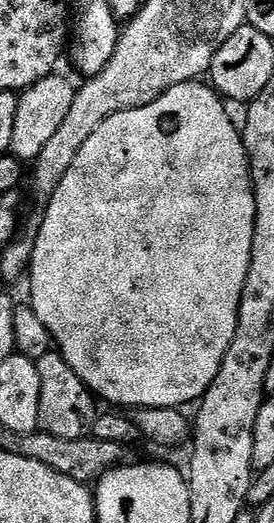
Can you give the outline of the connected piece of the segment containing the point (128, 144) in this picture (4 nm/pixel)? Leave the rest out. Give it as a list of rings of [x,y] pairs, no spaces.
[[[195,80],[176,84],[176,88],[152,104],[108,116],[108,120],[104,120],[100,128],[88,136],[88,140],[84,140],[76,160],[72,160],[72,168],[68,168],[66,175],[58,181],[58,187],[54,189],[54,195],[42,214],[42,225],[38,228],[28,267],[28,305],[34,309],[36,316],[40,316],[44,328],[48,328],[53,345],[64,356],[68,368],[72,368],[72,372],[84,380],[91,394],[101,401],[103,398],[111,402],[114,405],[111,407],[186,408],[189,402],[197,403],[212,380],[216,380],[216,372],[220,372],[228,344],[232,344],[232,336],[236,336],[238,309],[252,256],[256,200],[250,179],[250,161],[242,143],[242,131],[236,122],[234,126],[225,105],[227,103],[213,85]]]

